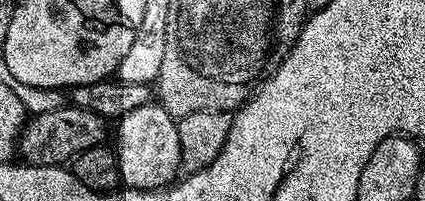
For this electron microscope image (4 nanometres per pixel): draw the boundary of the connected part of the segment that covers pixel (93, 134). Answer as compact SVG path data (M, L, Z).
M74 105L66 106L43 111L40 115L32 114L24 123L17 151L30 166L53 167L70 164L81 153L85 153L85 149L98 147L106 140L103 138L107 135L108 124L102 115Z

